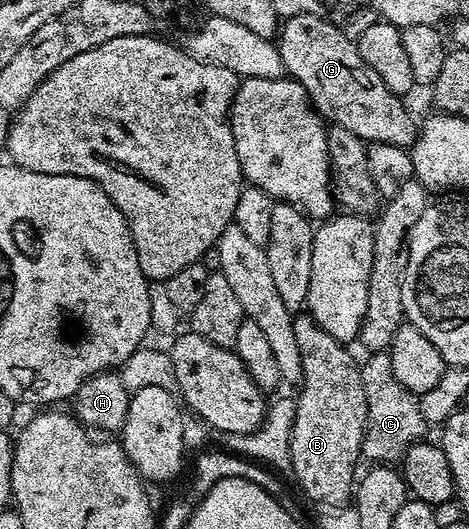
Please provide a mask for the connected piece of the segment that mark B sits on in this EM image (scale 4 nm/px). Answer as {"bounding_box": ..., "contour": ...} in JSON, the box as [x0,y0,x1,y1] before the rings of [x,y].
{"bounding_box":[289,315,368,507],"contour":[[[308,315],[295,316],[292,323],[292,331],[296,331],[296,347],[300,347],[302,352],[302,379],[300,388],[302,390],[296,393],[294,403],[294,425],[290,429],[290,463],[289,472],[294,472],[294,477],[298,480],[298,485],[302,488],[302,493],[310,501],[315,501],[318,505],[334,505],[330,507],[342,507],[351,500],[352,494],[356,488],[356,472],[358,461],[362,457],[362,437],[366,433],[366,416],[368,415],[368,399],[364,399],[364,383],[362,382],[362,370],[359,362],[354,362],[354,357],[349,353],[347,346],[343,342],[336,340],[324,327],[317,325]]]}

